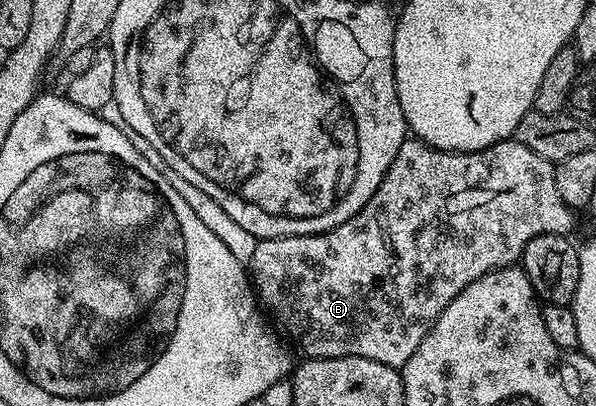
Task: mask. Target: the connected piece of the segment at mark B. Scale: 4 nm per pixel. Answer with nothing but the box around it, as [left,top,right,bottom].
[250,138,577,369]

